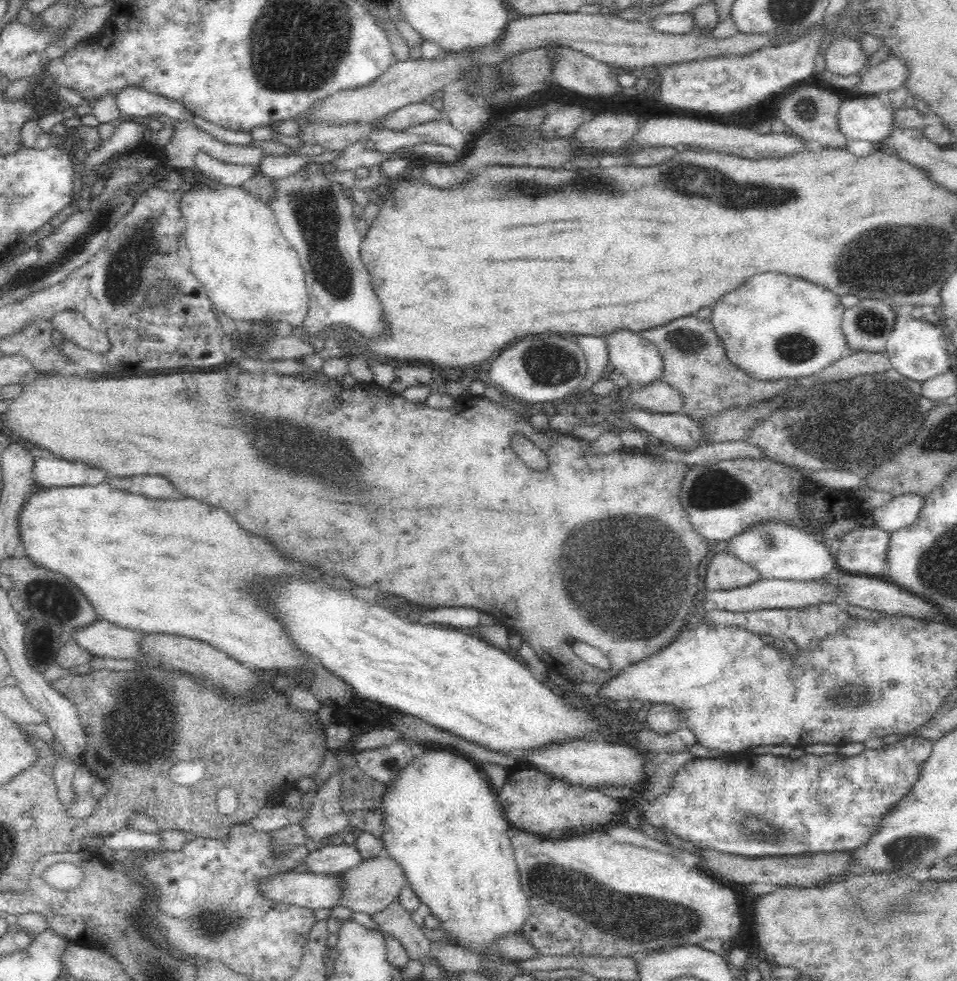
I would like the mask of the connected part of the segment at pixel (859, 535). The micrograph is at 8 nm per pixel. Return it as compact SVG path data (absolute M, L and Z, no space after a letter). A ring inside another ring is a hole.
M875 524L858 527L839 547L838 572L886 578L890 575L890 541L892 532Z

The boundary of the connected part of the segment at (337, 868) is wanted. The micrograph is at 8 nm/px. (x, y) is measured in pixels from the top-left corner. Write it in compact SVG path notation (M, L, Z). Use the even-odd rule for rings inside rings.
M326 843L325 847L309 854L309 862L304 868L308 872L318 874L345 873L362 864L362 861L362 855L355 845L343 843L340 846L332 846Z

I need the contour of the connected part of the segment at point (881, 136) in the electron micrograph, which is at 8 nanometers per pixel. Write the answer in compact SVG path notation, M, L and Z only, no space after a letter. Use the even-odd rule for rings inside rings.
M886 94L864 95L842 102L841 130L850 134L852 141L869 141L880 145L898 128L896 108Z

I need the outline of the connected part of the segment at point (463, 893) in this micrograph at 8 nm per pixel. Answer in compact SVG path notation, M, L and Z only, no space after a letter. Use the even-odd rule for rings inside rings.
M423 744L424 750L419 756L414 756L410 762L406 762L388 780L384 783L384 792L380 796L379 810L383 816L382 818L382 834L385 845L385 854L390 856L402 866L407 876L407 885L420 897L420 900L425 905L425 910L430 912L441 921L441 926L444 930L459 936L461 940L465 940L465 944L471 944L471 946L480 946L490 942L492 938L504 934L504 932L514 932L518 928L522 928L526 916L528 916L529 906L526 903L525 892L520 888L518 882L518 867L515 861L514 849L511 840L512 834L510 829L511 823L506 818L505 810L497 794L494 794L490 782L488 782L488 776L468 758L464 758L462 754L458 754L456 750L448 750L448 748L426 748L426 744Z

